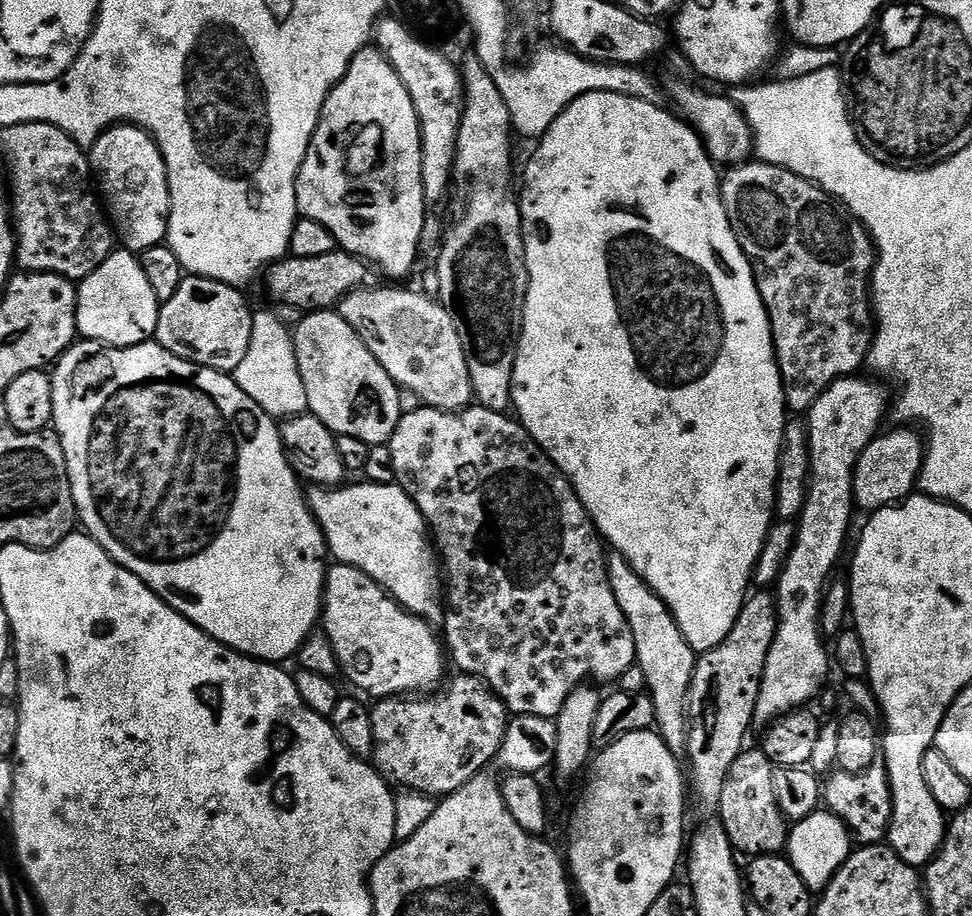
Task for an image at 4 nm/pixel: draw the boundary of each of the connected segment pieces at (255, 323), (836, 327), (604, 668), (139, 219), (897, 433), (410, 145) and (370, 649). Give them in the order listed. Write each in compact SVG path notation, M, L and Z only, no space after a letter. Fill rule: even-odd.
M255 311L252 318L247 356L236 368L234 379L239 388L276 420L303 415L307 411L305 384L298 370L291 331L270 312Z
M745 162L729 167L723 173L720 193L726 206L726 214L730 218L730 226L747 254L752 264L752 272L756 275L756 285L760 291L762 302L768 311L768 321L772 327L772 344L776 348L776 364L780 368L780 381L784 384L784 402L787 411L792 414L804 414L812 404L836 380L843 380L845 376L859 373L865 367L868 351L872 349L874 335L874 309L870 299L870 285L872 270L876 262L876 249L873 245L868 229L836 199L835 196L824 192L813 184L811 180L804 180L785 168L763 162Z
M416 406L413 412L405 411L401 415L396 433L392 435L386 447L394 466L396 483L414 502L414 506L418 506L420 515L428 523L435 551L442 561L442 572L446 577L446 604L450 609L444 613L442 636L446 641L451 663L453 660L463 675L485 680L492 693L503 702L512 716L534 714L538 718L550 720L560 713L566 698L570 698L575 688L591 681L588 680L591 676L597 680L593 680L597 685L605 686L604 684L610 683L611 680L612 683L619 681L620 676L626 674L626 670L634 667L634 634L630 634L626 614L622 614L621 608L618 607L618 598L614 598L614 590L610 590L605 541L597 532L592 519L588 517L588 511L582 506L572 483L539 448L535 438L526 431L519 419L479 406L461 408L459 412L443 412L437 408Z
M117 124L107 128L90 146L90 163L99 195L106 205L109 221L125 249L137 254L165 243L168 234L168 213L172 211L170 186L164 155L156 139L146 128L135 124Z
M912 426L896 427L900 428L894 429L893 432L877 434L870 442L870 446L862 450L856 463L852 479L852 498L855 507L859 511L861 508L864 514L877 512L880 508L890 508L894 504L899 504L901 500L907 500L913 495L920 471L924 469L926 444L921 433L919 436Z
M361 48L344 77L326 98L296 179L296 206L303 219L326 226L343 251L359 256L381 273L384 271L386 275L393 276L396 279L393 281L403 281L400 280L403 276L411 274L416 255L422 252L420 239L426 219L420 119L414 110L414 102L410 102L406 86L402 86L402 78L398 78L394 66L390 66L379 48Z
M336 562L327 569L322 631L334 646L342 676L357 688L357 693L365 692L360 693L365 697L428 694L445 679L446 648L437 631L428 621L400 607L361 568Z

